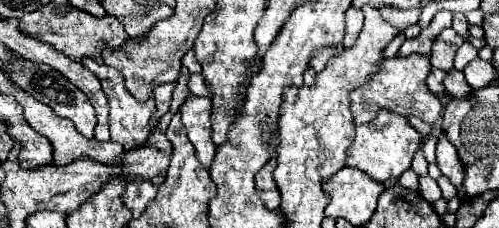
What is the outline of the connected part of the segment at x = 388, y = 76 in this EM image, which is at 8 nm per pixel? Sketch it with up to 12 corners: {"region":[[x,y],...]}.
{"region":[[423,55],[385,59],[351,93],[355,125],[381,109],[425,123],[443,105],[425,89]]}

